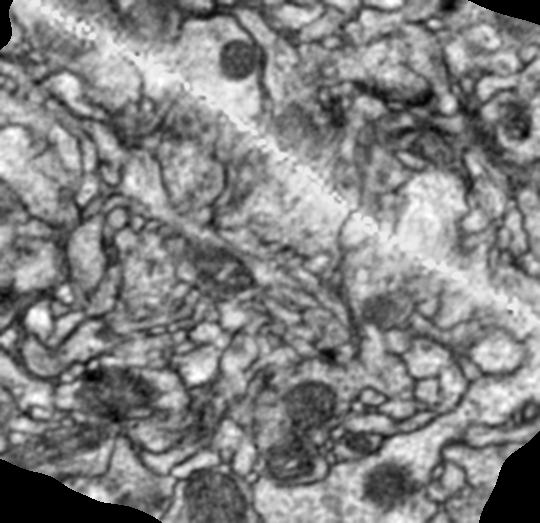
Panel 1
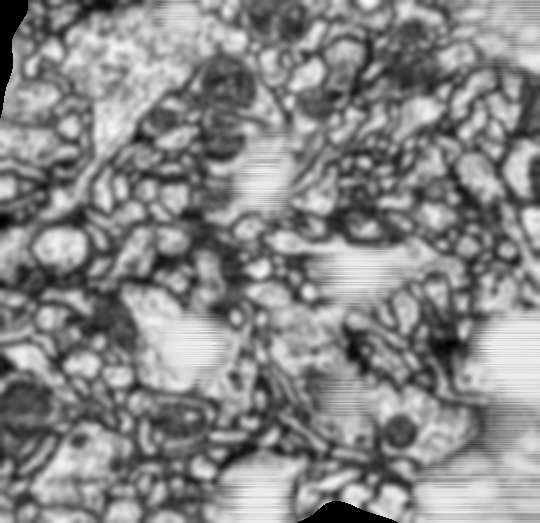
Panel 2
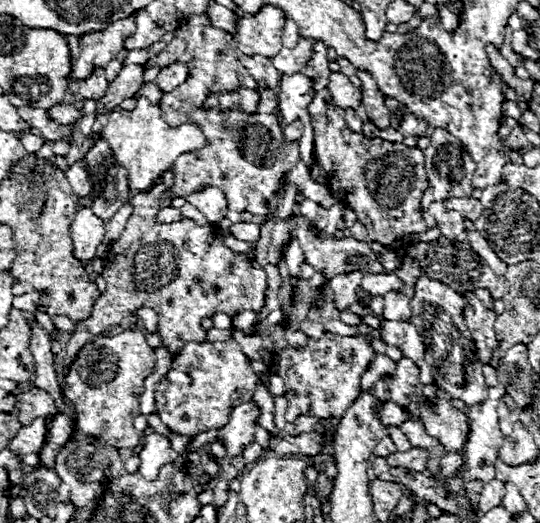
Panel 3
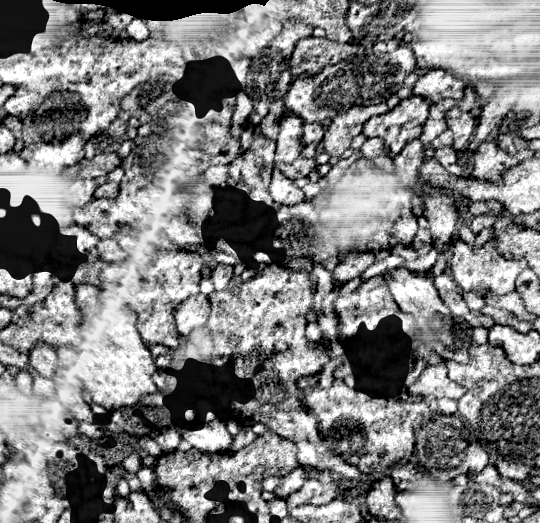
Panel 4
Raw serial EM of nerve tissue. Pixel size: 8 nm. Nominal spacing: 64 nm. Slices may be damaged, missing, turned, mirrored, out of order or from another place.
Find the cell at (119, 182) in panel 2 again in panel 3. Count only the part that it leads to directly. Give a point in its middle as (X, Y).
(317, 69)

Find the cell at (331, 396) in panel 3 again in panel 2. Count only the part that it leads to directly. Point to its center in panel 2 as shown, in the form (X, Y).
(437, 216)

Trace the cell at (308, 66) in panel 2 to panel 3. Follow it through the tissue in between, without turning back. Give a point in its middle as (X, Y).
(452, 225)

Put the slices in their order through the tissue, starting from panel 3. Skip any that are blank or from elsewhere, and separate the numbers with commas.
3, 4, 1, 2

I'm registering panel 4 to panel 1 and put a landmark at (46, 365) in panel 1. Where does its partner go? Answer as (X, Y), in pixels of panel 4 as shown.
(436, 82)

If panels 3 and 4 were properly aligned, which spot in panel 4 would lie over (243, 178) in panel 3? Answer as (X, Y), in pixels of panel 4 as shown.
(169, 279)

